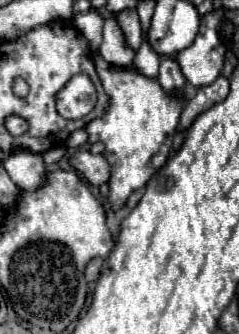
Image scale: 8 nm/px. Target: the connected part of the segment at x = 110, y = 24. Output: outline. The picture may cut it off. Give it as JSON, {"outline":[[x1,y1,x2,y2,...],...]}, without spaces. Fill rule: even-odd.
{"outline":[[114,16,104,22,104,40,102,40,102,46,100,46,100,56,110,66,122,66,122,68,132,66,134,52,124,44,122,30,120,30]]}

